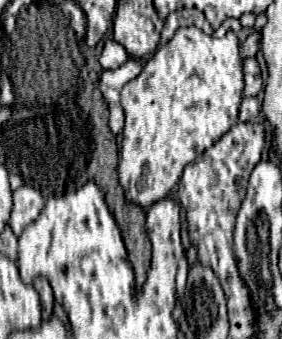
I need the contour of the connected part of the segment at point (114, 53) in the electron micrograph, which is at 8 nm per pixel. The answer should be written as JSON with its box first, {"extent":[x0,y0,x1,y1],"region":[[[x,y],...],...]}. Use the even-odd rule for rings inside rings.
{"extent":[100,40,128,70],"region":[[[106,40],[104,50],[100,54],[100,66],[102,66],[102,70],[114,70],[114,68],[122,66],[126,60],[128,60],[126,50],[116,40]]]}

